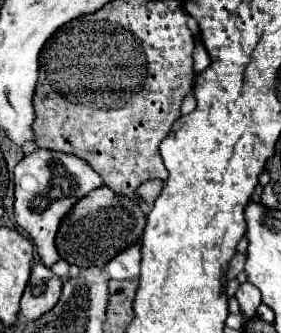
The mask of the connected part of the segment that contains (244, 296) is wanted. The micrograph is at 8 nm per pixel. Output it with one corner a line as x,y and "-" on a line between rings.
248,281
238,287
236,299
238,299
238,303
240,303
242,315
246,315
246,317
254,317
254,315
256,315
256,307
262,303
260,289
254,287
254,285
250,285

